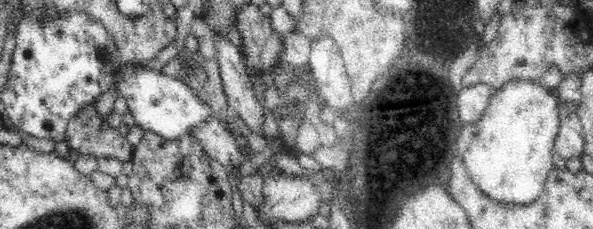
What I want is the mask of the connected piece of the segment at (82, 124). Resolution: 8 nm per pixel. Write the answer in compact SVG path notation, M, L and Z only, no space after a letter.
M96 104L71 118L65 139L77 154L91 154L96 158L111 156L122 162L131 160L135 149L118 129L106 125L106 119L102 119L96 111Z

